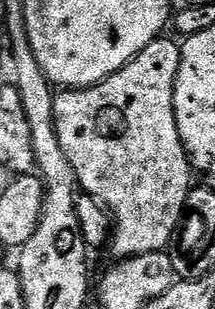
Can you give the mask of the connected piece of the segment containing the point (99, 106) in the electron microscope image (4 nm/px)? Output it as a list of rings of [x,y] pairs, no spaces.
[[[160,38],[149,42],[149,46],[145,46],[145,50],[141,50],[141,54],[128,62],[124,68],[117,70],[112,76],[105,78],[102,82],[95,84],[91,88],[60,91],[56,95],[55,105],[53,106],[55,125],[57,126],[57,138],[61,142],[61,150],[65,150],[65,158],[69,158],[69,162],[73,166],[78,187],[86,195],[91,196],[94,200],[98,200],[100,204],[106,206],[111,213],[113,231],[109,241],[109,249],[111,248],[111,252],[115,255],[115,258],[126,258],[129,256],[149,254],[150,252],[164,251],[168,247],[166,244],[174,238],[175,231],[178,230],[179,223],[183,220],[183,212],[186,213],[188,211],[187,196],[193,187],[193,181],[191,181],[193,169],[185,146],[181,142],[181,134],[177,130],[177,118],[175,117],[175,107],[173,106],[177,70],[181,66],[180,45],[178,43],[174,44],[173,41],[167,39]]]

